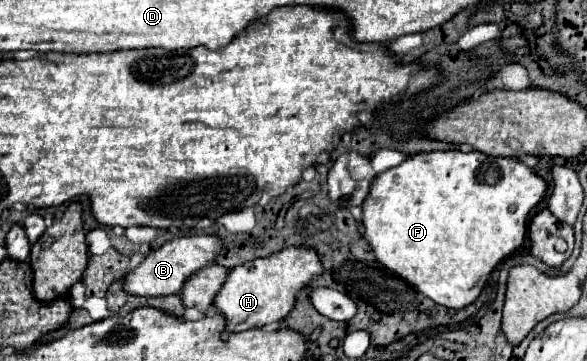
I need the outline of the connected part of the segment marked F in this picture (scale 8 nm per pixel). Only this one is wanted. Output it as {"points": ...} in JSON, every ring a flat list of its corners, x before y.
{"points":[[476,150,420,152,374,178,362,204,362,236,384,268,410,282,436,304,460,310,480,296,494,266,522,246,528,212,544,194,546,182,514,158,494,158]]}

